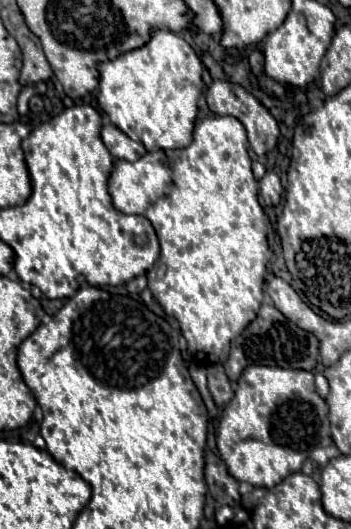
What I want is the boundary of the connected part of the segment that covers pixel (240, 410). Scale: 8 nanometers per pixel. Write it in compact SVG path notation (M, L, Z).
M248 365L238 379L232 401L222 411L222 419L218 423L218 435L216 435L218 453L228 465L228 473L234 479L246 481L254 487L274 487L286 475L300 471L302 463L318 447L320 429L322 429L322 421L326 419L326 413L328 413L328 405L322 397L318 397L314 387L314 375L310 371Z

